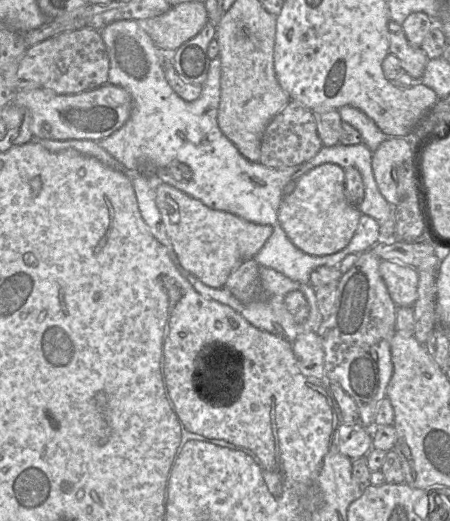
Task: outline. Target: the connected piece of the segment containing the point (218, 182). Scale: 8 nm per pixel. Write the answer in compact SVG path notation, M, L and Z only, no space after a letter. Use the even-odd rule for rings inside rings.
M119 20L115 21L111 24L108 24L104 28L100 30L101 37L104 41L104 44L106 46L106 50L108 53L109 57L109 71L108 71L108 84L119 86L126 90L132 99L132 110L129 119L126 121L126 123L117 131L109 135L108 137L95 142L91 140L52 140L52 139L33 139L33 141L38 141L45 149L47 149L50 152L58 153L61 151L66 151L66 150L74 150L78 153L96 158L99 160L102 164L105 166L114 169L114 170L119 170L119 171L145 171L145 172L151 172L153 174L153 177L155 181L158 182L163 182L168 185L171 185L178 190L184 192L185 194L196 198L200 200L204 205L208 206L209 208L220 210L220 211L225 211L229 213L233 213L249 222L253 222L256 224L260 225L269 225L273 228L273 233L271 237L268 239L268 241L265 243L265 245L262 247L262 249L258 252L258 254L254 257L254 259L257 261L257 263L260 266L265 266L269 267L272 269L275 269L276 271L282 273L286 277L290 278L293 281L304 283L304 284L310 284L310 274L311 272L320 267L320 266L338 266L342 260L348 256L349 254L356 253L356 254L362 254L365 251L370 250L375 244L380 242L380 224L371 216L362 214L359 219L359 224L358 228L348 244L347 247L345 247L343 250L332 254L332 255L325 255L325 256L314 256L314 255L309 255L299 248L297 248L287 237L284 229L282 228L281 224L279 223L278 220L278 210L279 206L281 204L282 199L290 193L290 186L294 186L294 183L305 173L310 171L306 165L308 162L304 162L302 164L296 165L296 166L291 166L287 168L270 168L262 165L259 162L250 162L247 160L237 149L237 147L221 132L221 130L218 127L218 122L217 122L217 114L218 114L218 108L220 104L220 96L221 96L221 90L220 90L220 80L221 80L221 61L219 56L216 57L215 59L212 59L210 61L208 73L207 73L207 79L205 80L204 84L202 85L202 91L198 99L192 102L186 102L183 99L181 99L175 92L174 90L170 87L168 84L166 78L165 78L165 72L164 72L164 67L165 67L165 57L163 53L156 47L154 42L151 40L149 35L143 30L141 27L140 22L136 20ZM172 161L178 161L181 163L186 164L190 170L191 170L191 177L188 181L177 181L175 180L170 173L167 171L166 167L172 162Z

